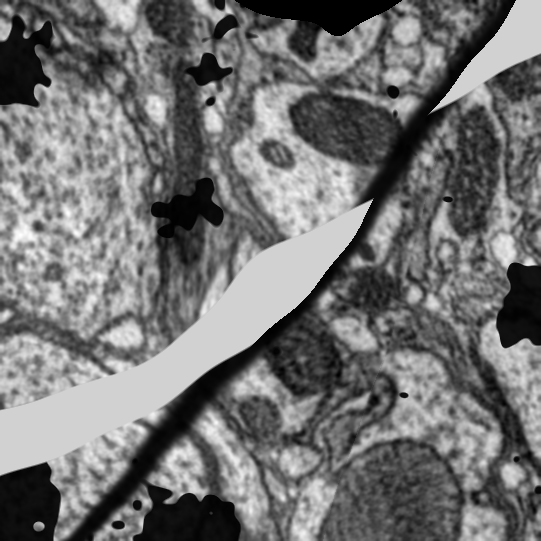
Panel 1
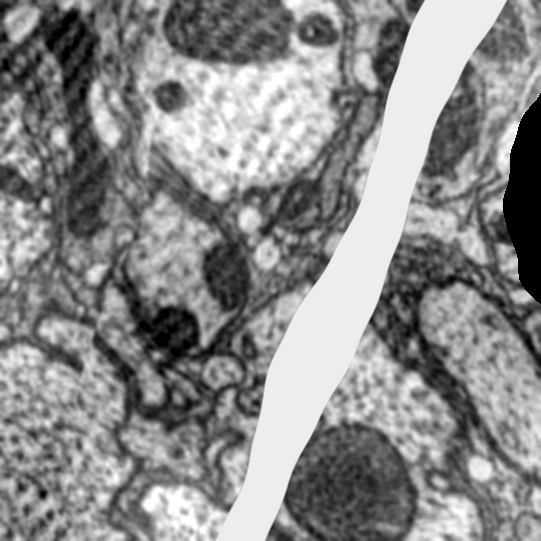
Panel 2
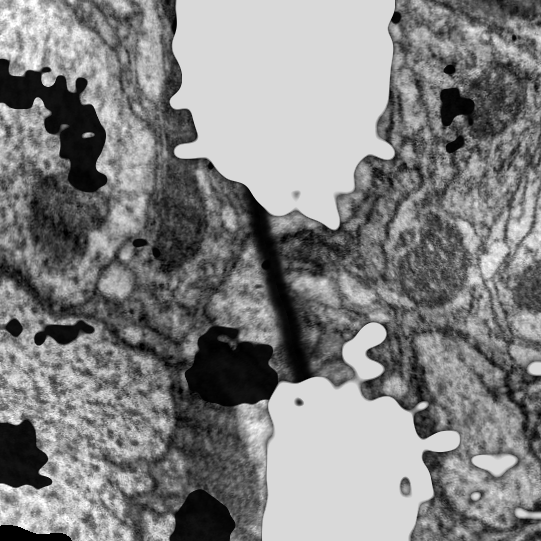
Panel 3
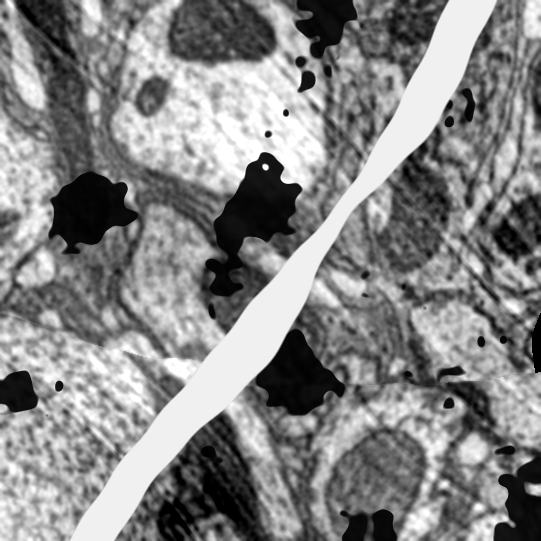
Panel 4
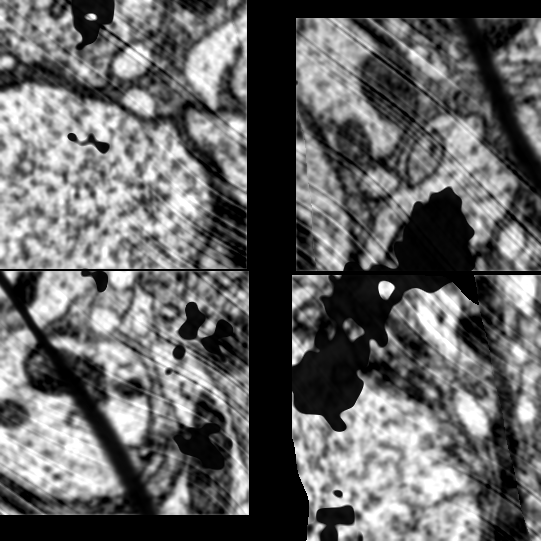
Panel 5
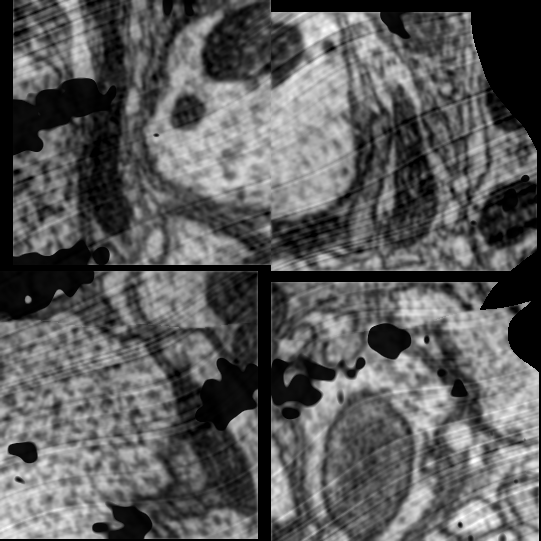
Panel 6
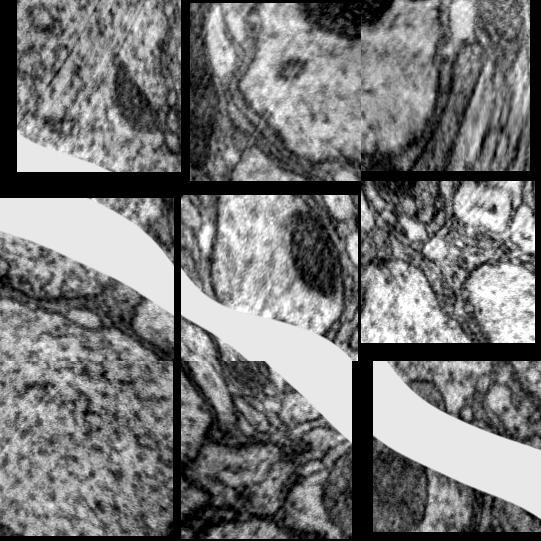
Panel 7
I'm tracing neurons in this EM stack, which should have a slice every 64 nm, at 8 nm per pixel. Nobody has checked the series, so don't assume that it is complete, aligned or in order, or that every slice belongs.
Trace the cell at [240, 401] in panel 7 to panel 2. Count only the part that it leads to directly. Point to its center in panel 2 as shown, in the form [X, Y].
[189, 390]

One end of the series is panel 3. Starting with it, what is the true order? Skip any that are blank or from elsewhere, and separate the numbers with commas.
3, 4, 6, 5, 1, 2, 7

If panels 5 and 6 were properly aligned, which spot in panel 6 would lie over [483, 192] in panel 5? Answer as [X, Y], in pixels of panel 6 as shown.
[424, 393]

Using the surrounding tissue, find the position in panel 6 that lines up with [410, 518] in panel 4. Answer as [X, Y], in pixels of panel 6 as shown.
[396, 503]

